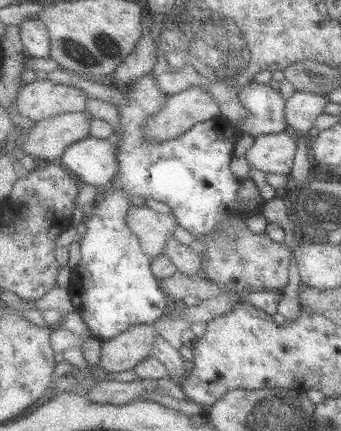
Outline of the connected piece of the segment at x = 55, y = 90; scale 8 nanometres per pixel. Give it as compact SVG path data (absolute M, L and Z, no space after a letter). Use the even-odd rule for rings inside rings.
M35 79L20 89L16 104L24 121L38 123L56 115L86 111L88 99L82 89L73 85Z

